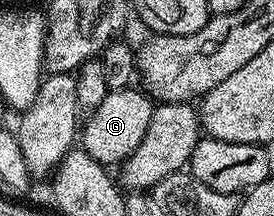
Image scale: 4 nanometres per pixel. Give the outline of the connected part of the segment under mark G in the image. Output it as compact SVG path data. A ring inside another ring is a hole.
M128 87L108 91L99 106L90 110L88 117L91 118L82 122L81 147L97 163L105 167L115 164L118 166L129 155L133 155L133 151L137 151L137 143L145 139L145 131L149 131L149 119L154 110L152 98L142 88Z

